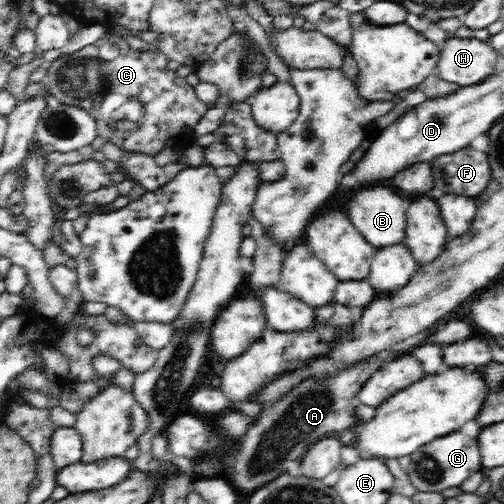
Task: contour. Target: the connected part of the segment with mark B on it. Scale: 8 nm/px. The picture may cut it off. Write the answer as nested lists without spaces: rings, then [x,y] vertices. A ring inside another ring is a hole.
[[[387,183],[370,187],[368,189],[352,192],[348,203],[345,206],[346,214],[358,232],[368,241],[368,244],[375,249],[386,248],[404,244],[407,228],[407,210],[414,198],[398,195],[394,188]]]

